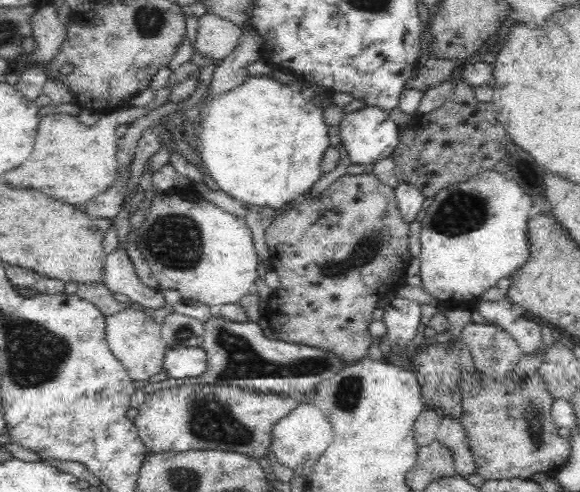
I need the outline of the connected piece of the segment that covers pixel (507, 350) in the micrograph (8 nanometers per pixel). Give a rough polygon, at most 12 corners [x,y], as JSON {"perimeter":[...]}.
{"perimeter":[[470,321],[460,340],[477,372],[495,380],[524,355],[494,325]]}

